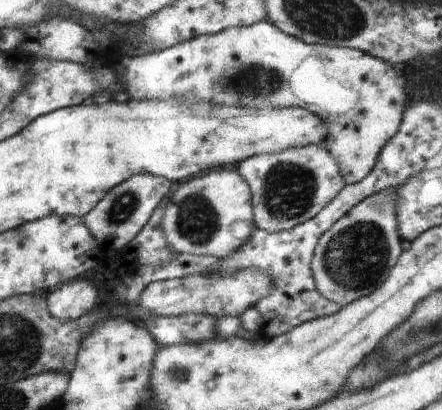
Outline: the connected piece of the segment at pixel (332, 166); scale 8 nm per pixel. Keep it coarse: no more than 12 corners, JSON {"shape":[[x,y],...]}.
{"shape":[[327,145],[239,162],[267,233],[314,218],[344,188]]}

